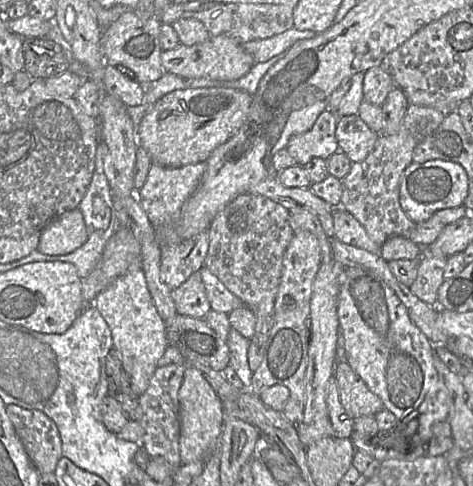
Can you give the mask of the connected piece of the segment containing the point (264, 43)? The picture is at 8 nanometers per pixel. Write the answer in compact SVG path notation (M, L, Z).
M294 27L265 39L243 43L243 48L251 54L256 63L268 61L289 49L295 42L317 34L311 30L298 30Z

